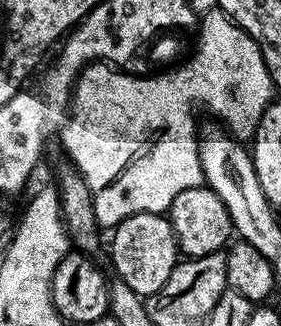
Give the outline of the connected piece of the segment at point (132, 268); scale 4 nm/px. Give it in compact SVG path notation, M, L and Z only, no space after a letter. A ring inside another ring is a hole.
M136 214L120 222L112 234L116 277L136 294L148 296L159 292L179 261L177 237L168 217L165 214Z

